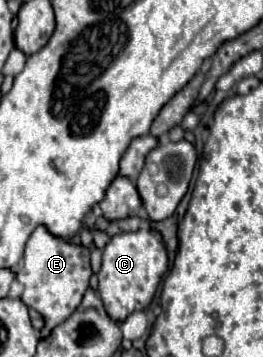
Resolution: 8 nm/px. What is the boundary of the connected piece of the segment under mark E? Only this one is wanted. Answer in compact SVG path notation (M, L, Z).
M39 226L31 234L31 238L27 240L23 266L19 268L17 280L25 286L21 300L29 308L35 308L45 320L45 326L41 328L41 338L47 338L51 334L51 328L59 326L67 316L75 312L85 290L89 288L89 278L91 266L89 250L85 246L75 246L73 242L55 238L43 226Z

